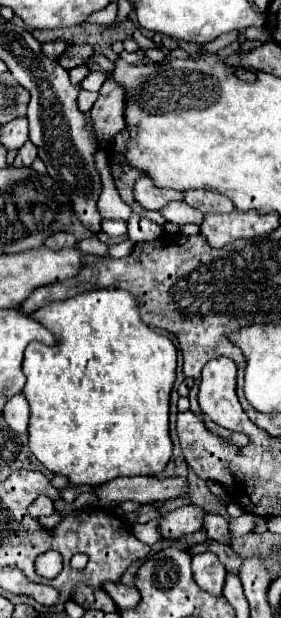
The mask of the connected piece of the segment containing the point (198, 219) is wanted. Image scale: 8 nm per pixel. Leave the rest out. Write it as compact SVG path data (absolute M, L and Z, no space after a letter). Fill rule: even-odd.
M169 202L159 212L161 212L161 216L167 222L173 222L177 226L183 226L183 224L201 224L203 222L203 214L199 210L193 210L185 202Z

